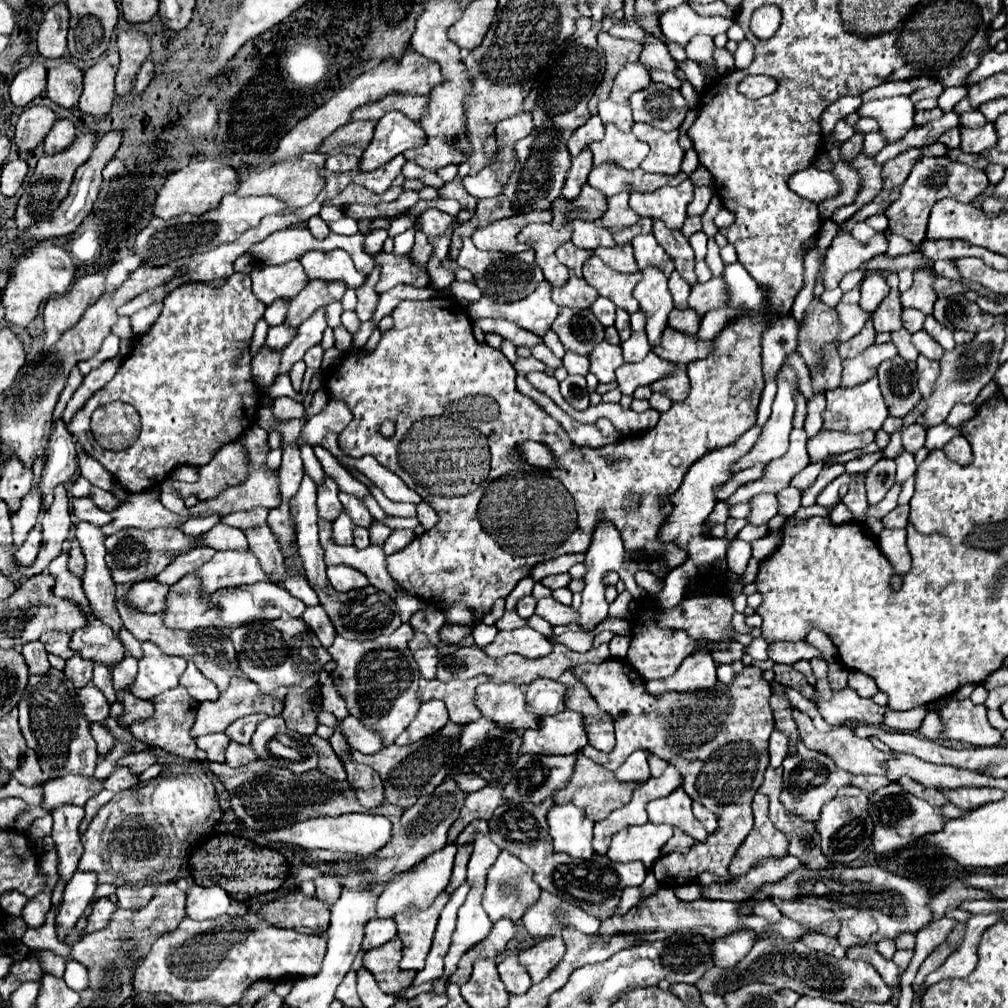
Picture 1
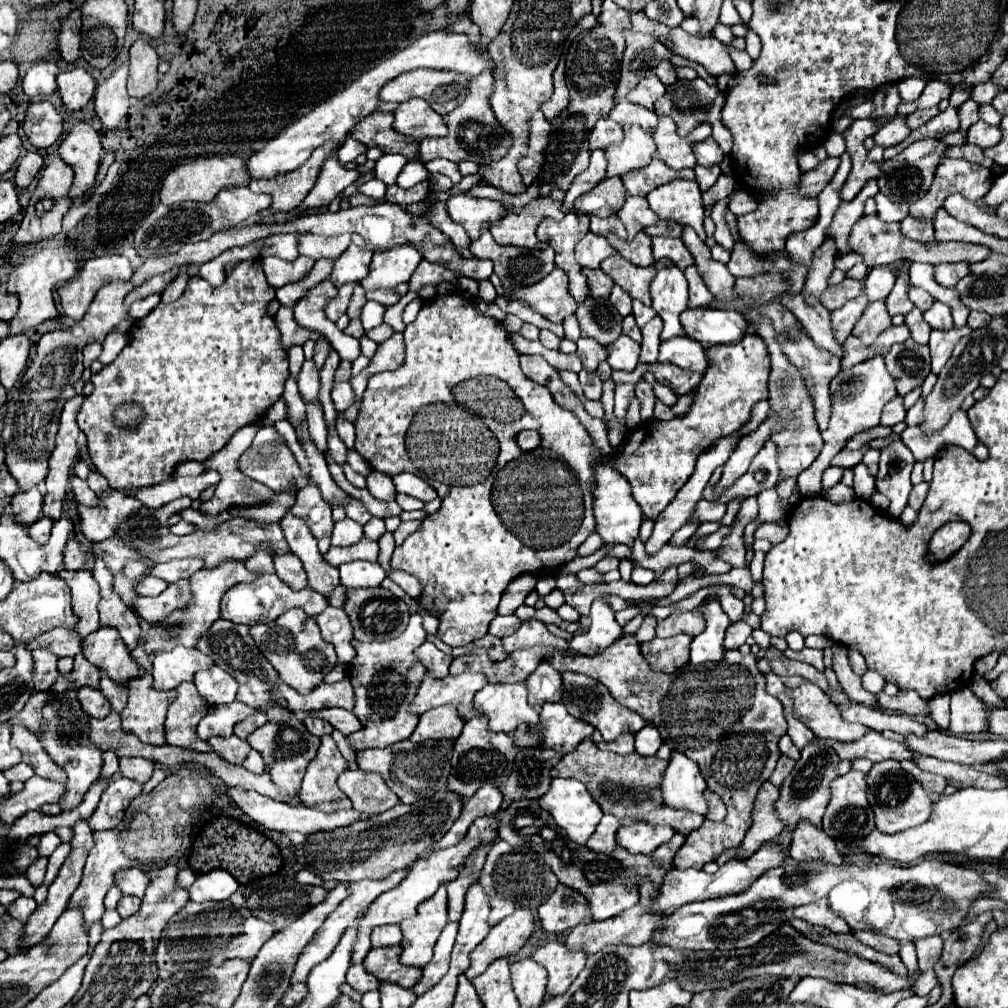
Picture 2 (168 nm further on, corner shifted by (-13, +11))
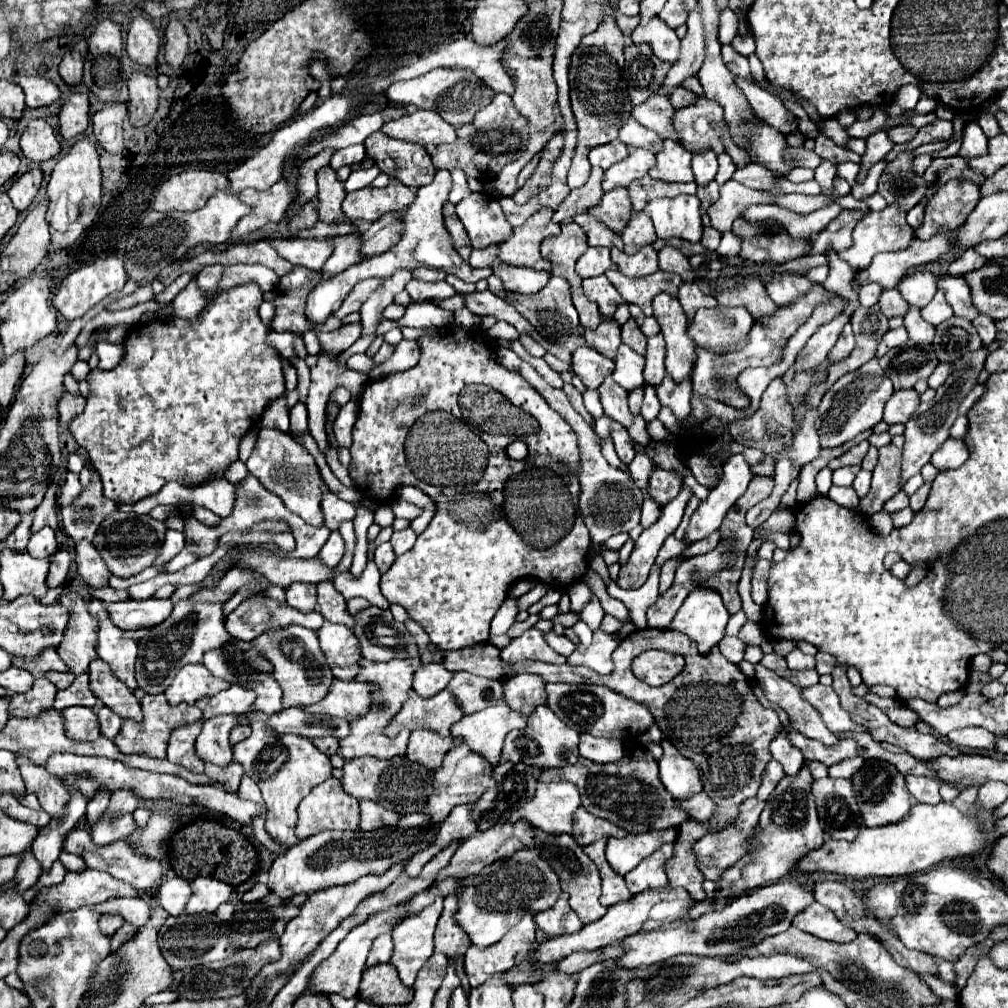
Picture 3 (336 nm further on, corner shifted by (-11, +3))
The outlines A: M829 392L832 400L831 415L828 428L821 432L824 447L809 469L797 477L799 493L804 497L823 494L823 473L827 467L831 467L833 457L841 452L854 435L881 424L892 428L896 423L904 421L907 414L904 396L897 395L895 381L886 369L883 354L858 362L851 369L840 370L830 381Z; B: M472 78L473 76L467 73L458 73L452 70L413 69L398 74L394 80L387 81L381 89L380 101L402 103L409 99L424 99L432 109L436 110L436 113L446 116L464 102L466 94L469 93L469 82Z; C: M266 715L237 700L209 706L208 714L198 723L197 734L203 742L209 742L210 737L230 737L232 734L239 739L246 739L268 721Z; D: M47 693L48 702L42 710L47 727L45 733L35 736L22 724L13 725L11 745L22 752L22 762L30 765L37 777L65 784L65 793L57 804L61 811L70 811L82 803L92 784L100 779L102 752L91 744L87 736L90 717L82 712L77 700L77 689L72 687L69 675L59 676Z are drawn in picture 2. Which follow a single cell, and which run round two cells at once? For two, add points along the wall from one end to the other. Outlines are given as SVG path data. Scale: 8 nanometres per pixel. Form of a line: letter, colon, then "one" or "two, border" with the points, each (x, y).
A: two, border (896, 393), (884, 405), (880, 415), (879, 421), (881, 423)
B: one
C: two, border (257, 712), (250, 713), (239, 720), (232, 727), (233, 733)
D: two, border (39, 736), (42, 748), (66, 773), (65, 783)

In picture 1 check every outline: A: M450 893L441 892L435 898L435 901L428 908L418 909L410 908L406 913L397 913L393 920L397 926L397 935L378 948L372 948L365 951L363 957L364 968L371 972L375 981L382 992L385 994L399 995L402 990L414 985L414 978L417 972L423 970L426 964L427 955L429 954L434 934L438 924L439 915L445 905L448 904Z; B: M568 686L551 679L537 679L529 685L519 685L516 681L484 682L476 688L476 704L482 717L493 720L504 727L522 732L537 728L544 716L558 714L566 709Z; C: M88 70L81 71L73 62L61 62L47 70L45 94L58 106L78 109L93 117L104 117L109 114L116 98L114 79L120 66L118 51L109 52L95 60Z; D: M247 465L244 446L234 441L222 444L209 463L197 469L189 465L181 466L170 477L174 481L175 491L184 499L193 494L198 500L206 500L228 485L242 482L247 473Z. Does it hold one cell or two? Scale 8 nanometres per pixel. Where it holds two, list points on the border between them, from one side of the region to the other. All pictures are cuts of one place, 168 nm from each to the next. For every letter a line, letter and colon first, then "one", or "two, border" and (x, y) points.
A: two, border (397, 934), (402, 945), (402, 956), (399, 966), (402, 969), (417, 971)
B: two, border (525, 686), (525, 706), (540, 718)
C: two, border (84, 72), (81, 89), (77, 105)
D: two, border (197, 469), (197, 477), (194, 480), (174, 481)

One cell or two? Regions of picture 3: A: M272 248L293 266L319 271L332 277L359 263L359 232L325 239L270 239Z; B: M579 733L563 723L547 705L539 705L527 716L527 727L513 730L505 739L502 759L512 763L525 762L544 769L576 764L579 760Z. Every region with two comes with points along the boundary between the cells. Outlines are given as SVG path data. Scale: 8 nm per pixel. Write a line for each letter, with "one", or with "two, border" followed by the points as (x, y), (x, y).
A: two, border (328, 240), (332, 247), (332, 252), (320, 269)
B: one

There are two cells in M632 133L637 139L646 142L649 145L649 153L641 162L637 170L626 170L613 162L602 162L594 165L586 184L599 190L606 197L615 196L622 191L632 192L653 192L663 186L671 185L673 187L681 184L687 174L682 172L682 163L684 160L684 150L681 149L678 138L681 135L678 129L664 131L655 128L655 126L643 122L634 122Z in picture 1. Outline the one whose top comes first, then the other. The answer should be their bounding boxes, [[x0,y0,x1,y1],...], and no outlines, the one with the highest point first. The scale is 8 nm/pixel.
[[632,122,684,176],[586,162,688,197]]

